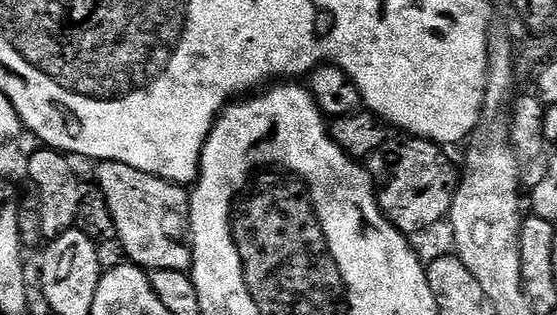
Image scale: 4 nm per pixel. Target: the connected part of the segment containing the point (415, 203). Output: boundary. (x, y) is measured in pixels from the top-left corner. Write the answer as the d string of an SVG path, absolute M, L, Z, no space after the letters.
M408 134L400 138L402 140L386 139L385 144L369 156L367 171L381 213L402 234L410 234L448 217L453 195L457 192L459 168L445 153L448 151L433 140Z

